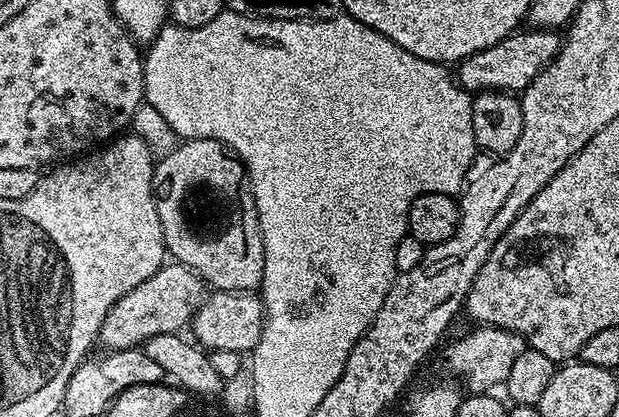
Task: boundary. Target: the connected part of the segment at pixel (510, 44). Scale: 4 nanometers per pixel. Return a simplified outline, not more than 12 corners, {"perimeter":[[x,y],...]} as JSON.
{"perimeter":[[525,28],[465,57],[460,86],[519,94],[558,55],[561,34]]}

